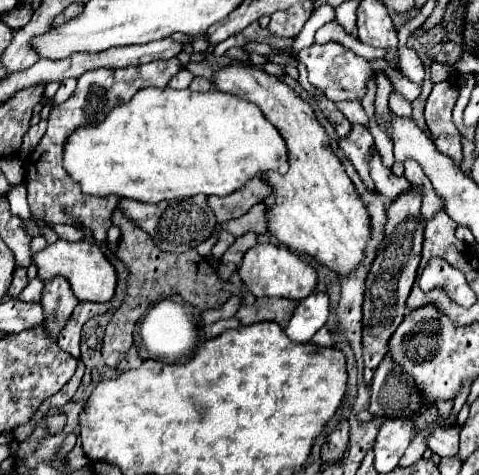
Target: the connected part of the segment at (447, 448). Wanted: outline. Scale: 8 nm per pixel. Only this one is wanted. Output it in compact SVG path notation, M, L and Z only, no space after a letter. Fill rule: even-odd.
M434 426L432 434L428 436L428 448L442 458L456 456L458 454L458 438L460 438L458 426L450 426L450 428Z

